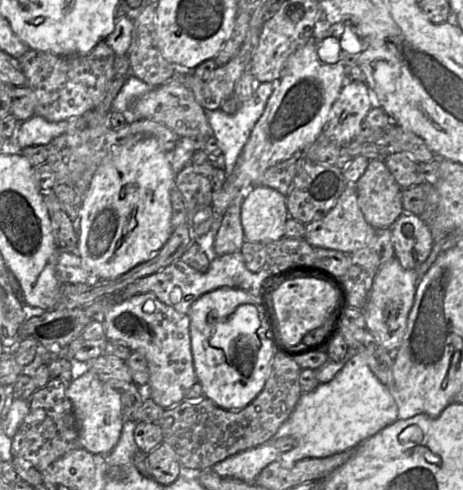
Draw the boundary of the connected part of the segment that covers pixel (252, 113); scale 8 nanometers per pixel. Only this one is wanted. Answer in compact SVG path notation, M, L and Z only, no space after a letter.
M257 83L252 96L240 104L233 115L217 110L205 110L213 137L218 141L224 156L224 170L230 175L247 144L252 129L263 114L275 84Z

